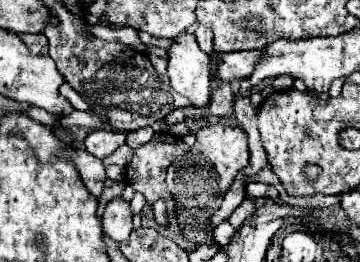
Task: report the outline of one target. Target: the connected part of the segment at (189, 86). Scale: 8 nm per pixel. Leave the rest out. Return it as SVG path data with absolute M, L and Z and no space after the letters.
M182 31L178 37L172 39L172 45L168 47L168 77L170 77L170 85L174 91L182 93L184 97L188 97L192 101L194 107L198 109L206 109L210 103L210 55L206 55L198 43L196 43L196 35L190 31Z

